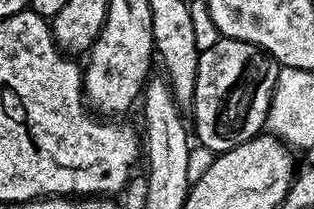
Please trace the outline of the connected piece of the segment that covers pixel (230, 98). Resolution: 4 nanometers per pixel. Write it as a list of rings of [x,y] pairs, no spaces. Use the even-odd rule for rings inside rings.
[[[221,38],[203,49],[198,58],[198,74],[190,111],[196,119],[194,136],[214,154],[233,150],[261,135],[268,122],[268,111],[281,65],[258,46],[241,40]]]

